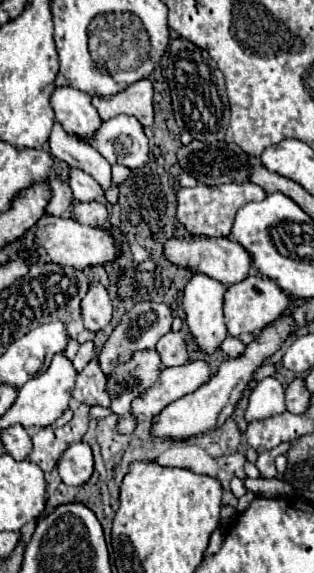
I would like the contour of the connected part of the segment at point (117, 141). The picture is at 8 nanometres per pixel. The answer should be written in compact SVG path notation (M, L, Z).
M120 114L120 116L114 116L114 118L102 122L102 126L88 140L88 144L94 150L98 150L112 166L122 164L126 168L142 168L148 162L148 138L144 136L142 124L134 116Z

